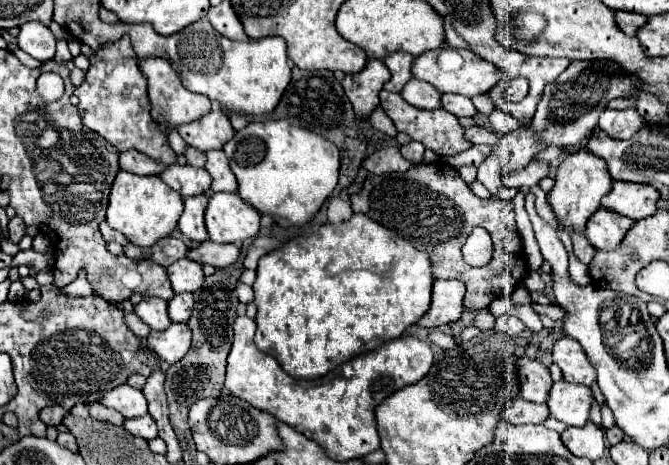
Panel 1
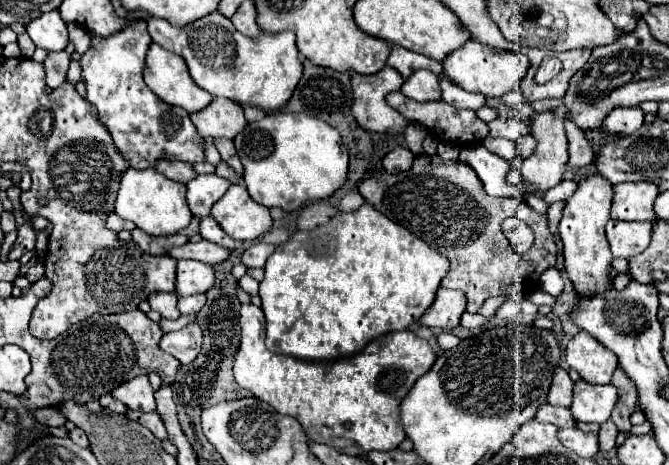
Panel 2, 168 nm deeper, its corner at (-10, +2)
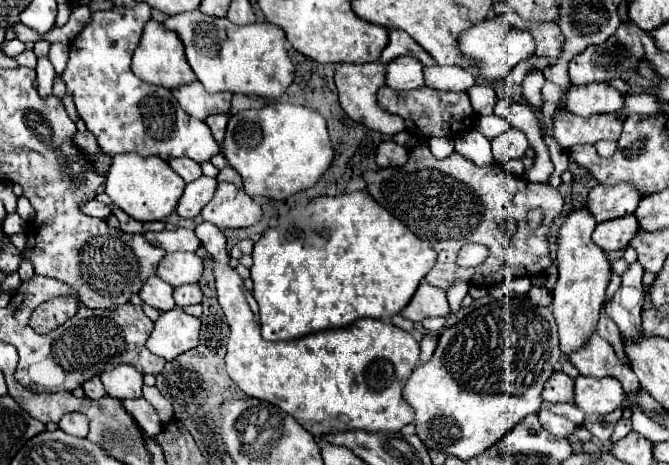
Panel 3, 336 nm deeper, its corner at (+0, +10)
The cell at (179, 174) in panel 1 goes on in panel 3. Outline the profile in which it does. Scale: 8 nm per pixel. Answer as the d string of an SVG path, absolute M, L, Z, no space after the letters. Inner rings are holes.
M201 176L185 186L185 192L177 204L177 214L183 218L195 218L201 208L213 198L217 188L217 180L209 176Z

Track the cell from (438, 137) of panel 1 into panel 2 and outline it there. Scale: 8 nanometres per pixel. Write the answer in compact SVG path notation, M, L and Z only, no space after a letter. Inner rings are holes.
M391 92L387 96L387 104L391 108L395 108L397 112L401 112L409 122L417 122L421 126L427 128L429 134L437 136L439 140L445 140L445 142L457 142L461 146L469 146L469 144L477 144L481 142L487 134L489 134L489 128L483 120L477 118L477 114L473 110L459 110L459 108L453 108L451 104L447 104L445 100L435 100L435 102L415 102L411 98L407 98L405 94L401 92Z

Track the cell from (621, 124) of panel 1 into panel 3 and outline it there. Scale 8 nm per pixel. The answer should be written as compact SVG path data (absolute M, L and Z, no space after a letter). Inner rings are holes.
M589 84L583 88L571 88L567 94L567 110L589 118L599 114L615 114L625 106L625 98L619 90L607 84Z

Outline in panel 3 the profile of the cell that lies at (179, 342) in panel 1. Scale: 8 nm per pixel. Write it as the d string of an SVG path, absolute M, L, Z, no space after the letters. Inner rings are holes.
M175 306L159 316L147 340L147 348L165 360L173 360L199 344L199 328L199 318L185 314L179 306Z

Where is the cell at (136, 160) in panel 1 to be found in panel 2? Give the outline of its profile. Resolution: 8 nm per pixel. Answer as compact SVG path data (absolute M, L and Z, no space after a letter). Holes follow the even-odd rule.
M161 160L161 162L157 162L157 170L161 174L165 174L167 178L183 182L183 184L187 184L189 180L193 180L197 176L193 166L187 162L181 162L181 160Z

